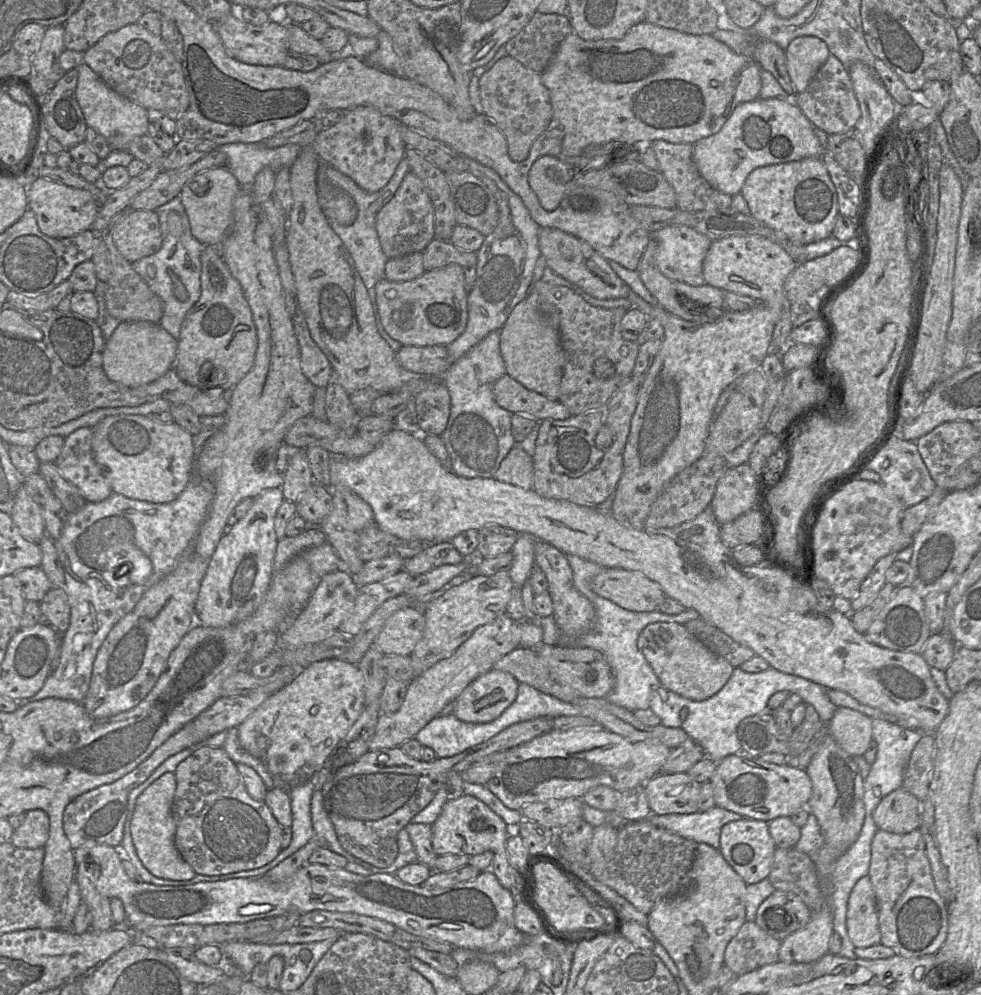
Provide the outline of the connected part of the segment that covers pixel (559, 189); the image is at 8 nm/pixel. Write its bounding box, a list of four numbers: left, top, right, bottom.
[528,156,576,211]

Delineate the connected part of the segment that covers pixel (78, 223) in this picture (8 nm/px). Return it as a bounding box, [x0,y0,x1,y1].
[27,177,99,238]

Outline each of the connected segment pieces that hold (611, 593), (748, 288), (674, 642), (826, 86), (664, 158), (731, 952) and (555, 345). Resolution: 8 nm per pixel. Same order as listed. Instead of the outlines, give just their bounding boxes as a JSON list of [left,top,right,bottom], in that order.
[[592,568,665,612],[703,235,796,353],[638,622,734,701],[794,54,861,135],[651,140,732,211],[724,921,781,976],[500,292,566,400]]

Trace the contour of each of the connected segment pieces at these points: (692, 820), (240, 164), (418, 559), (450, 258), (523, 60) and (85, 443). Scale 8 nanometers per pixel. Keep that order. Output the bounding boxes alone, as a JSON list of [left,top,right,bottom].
[[645,806,749,849],[219,143,302,192],[403,541,465,577],[422,238,477,293],[505,11,572,73],[54,427,113,503]]

